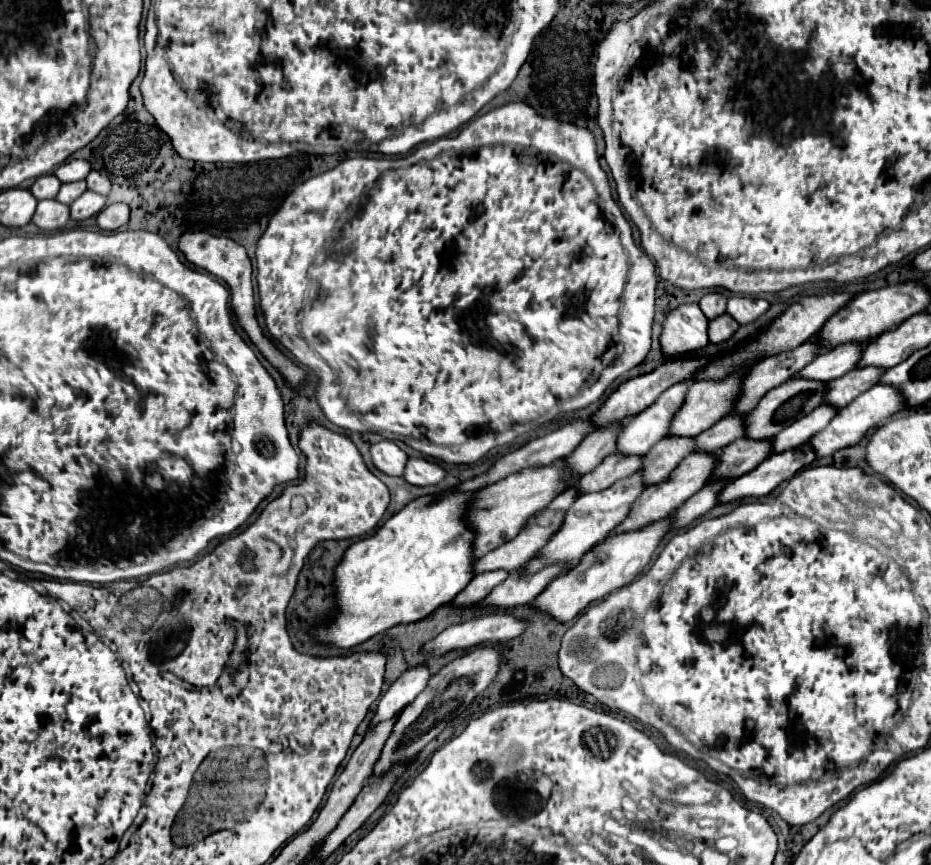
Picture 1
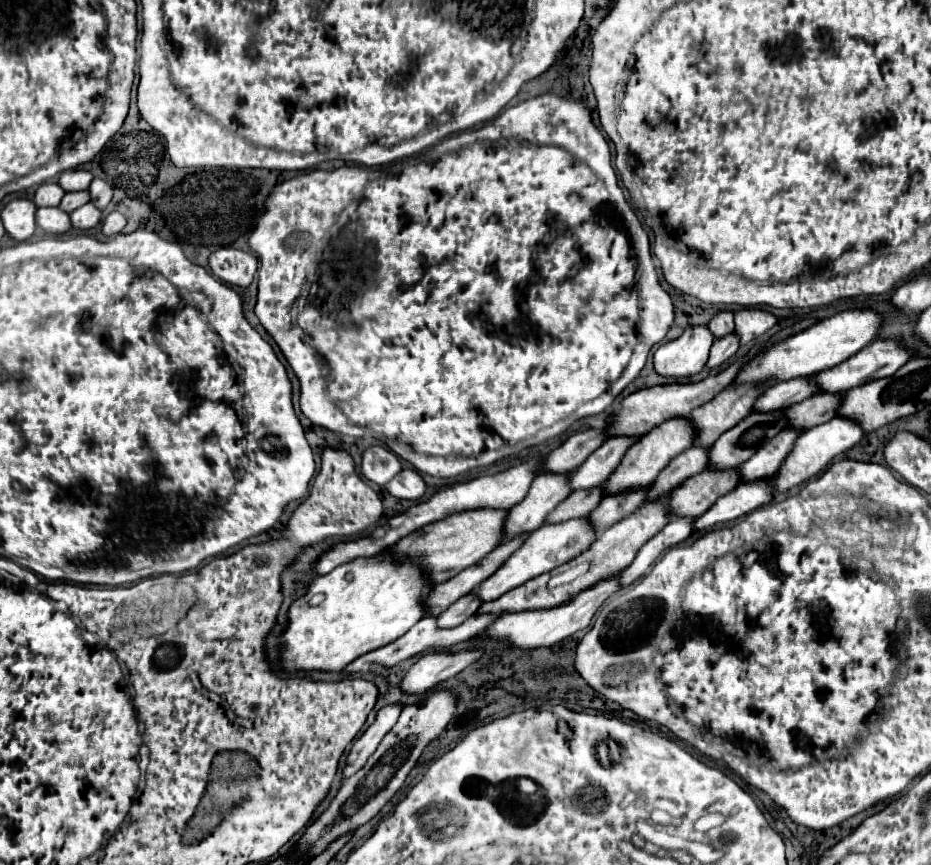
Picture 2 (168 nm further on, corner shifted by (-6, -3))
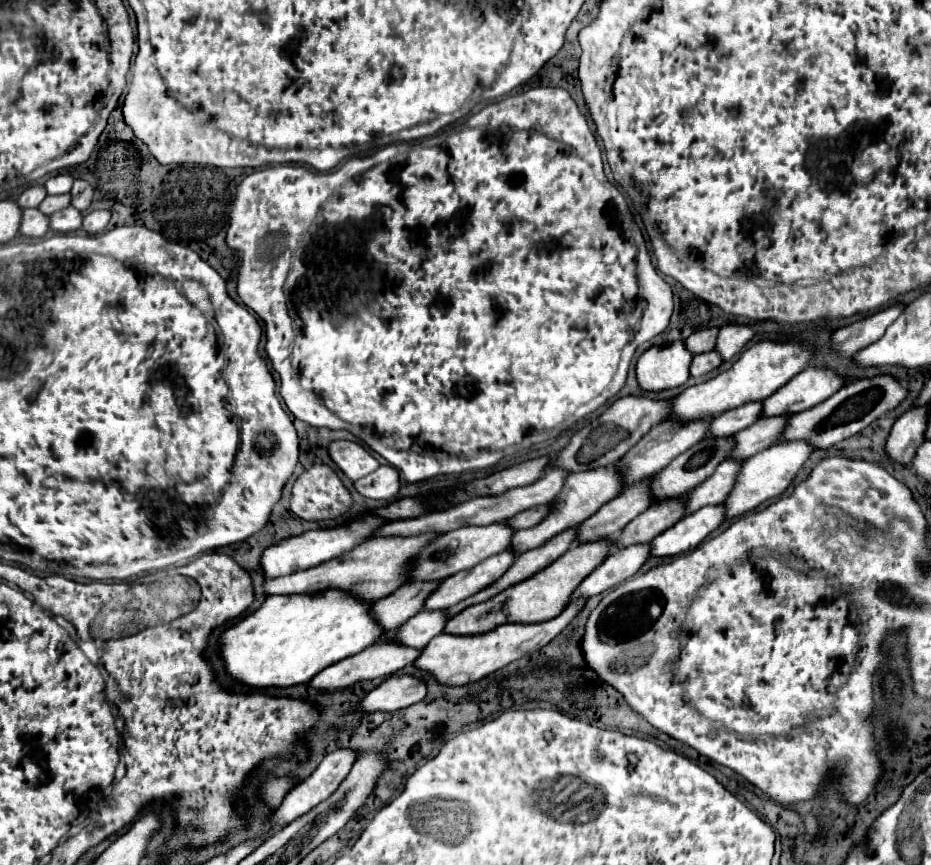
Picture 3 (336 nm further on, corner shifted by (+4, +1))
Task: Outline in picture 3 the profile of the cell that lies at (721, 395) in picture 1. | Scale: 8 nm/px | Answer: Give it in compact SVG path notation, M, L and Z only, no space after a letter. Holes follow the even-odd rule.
M616 465L568 475L560 495L556 499L552 499L552 511L548 511L548 517L544 517L542 523L538 523L532 529L516 531L510 539L510 549L516 555L522 555L524 551L528 551L532 547L540 547L540 543L546 543L548 539L552 539L552 535L558 535L560 531L566 531L568 527L576 527L584 519L592 517L604 503L608 503L616 495L620 495L620 475L616 471Z

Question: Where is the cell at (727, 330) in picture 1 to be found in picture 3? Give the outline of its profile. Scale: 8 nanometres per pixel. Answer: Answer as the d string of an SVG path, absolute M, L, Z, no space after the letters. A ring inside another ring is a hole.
M710 351L710 353L702 353L702 355L694 355L692 359L692 365L690 365L690 375L692 377L700 377L700 375L706 375L714 369L718 369L722 363L720 355L716 351Z

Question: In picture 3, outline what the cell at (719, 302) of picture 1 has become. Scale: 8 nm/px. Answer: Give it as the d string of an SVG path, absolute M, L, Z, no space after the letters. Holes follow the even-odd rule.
M716 327L696 331L696 333L692 333L692 335L684 341L684 347L686 347L692 355L700 355L700 353L714 351L716 335L718 335L718 329L716 329Z

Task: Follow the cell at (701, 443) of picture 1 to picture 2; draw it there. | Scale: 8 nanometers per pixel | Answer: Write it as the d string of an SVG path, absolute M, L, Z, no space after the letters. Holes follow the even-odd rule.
M688 447L686 451L682 451L682 455L674 457L658 475L658 479L650 485L648 491L648 499L656 499L664 493L670 493L674 487L678 487L680 483L684 483L690 475L696 475L700 471L704 471L706 467L706 451L710 451L710 447Z

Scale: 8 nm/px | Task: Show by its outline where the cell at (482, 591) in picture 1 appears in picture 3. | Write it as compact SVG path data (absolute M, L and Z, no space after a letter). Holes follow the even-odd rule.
M420 611L418 615L408 619L404 625L384 631L376 643L396 639L396 643L402 643L404 647L424 649L434 635L442 633L446 621L448 621L446 611Z

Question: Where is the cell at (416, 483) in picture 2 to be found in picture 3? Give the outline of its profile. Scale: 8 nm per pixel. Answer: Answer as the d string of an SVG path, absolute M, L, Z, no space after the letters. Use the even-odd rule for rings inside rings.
M382 465L374 473L354 481L354 489L368 499L394 499L400 489L398 471L390 465Z

